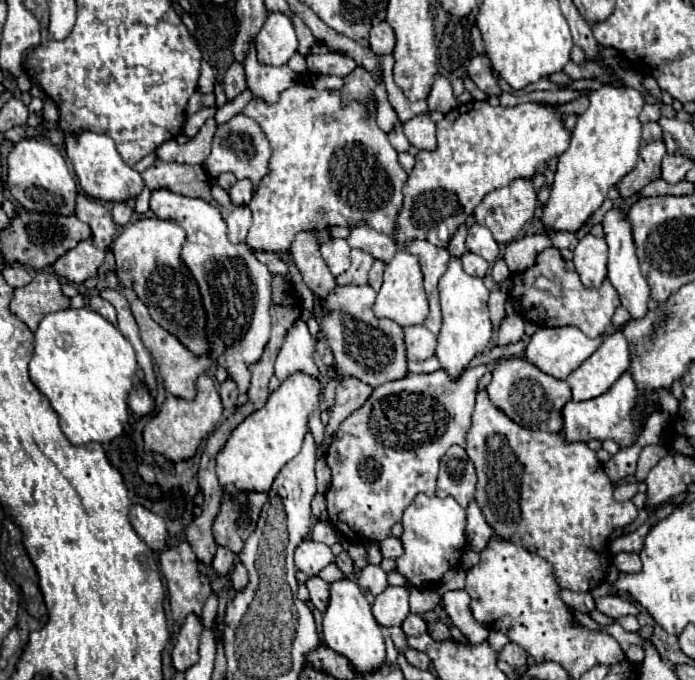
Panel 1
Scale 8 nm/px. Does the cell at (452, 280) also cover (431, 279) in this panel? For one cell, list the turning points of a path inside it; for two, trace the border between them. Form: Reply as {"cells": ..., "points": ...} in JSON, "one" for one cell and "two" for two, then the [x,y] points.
{"cells":"two","points":[[436,335],[439,335],[442,324],[438,285],[443,274],[447,271],[450,257]]}

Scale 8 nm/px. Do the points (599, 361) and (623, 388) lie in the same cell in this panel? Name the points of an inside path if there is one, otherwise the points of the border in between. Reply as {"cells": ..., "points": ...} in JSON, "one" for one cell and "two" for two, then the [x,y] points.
{"cells":"two","points":[[582,402],[604,394],[617,382],[621,374],[628,371]]}

